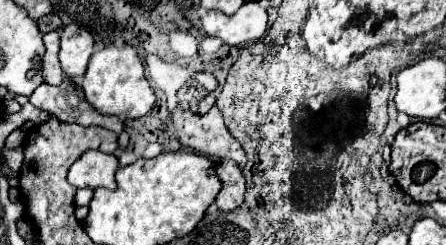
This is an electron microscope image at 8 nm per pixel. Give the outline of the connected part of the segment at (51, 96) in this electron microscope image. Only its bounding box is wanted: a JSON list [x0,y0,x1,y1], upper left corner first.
[30,77,124,133]

